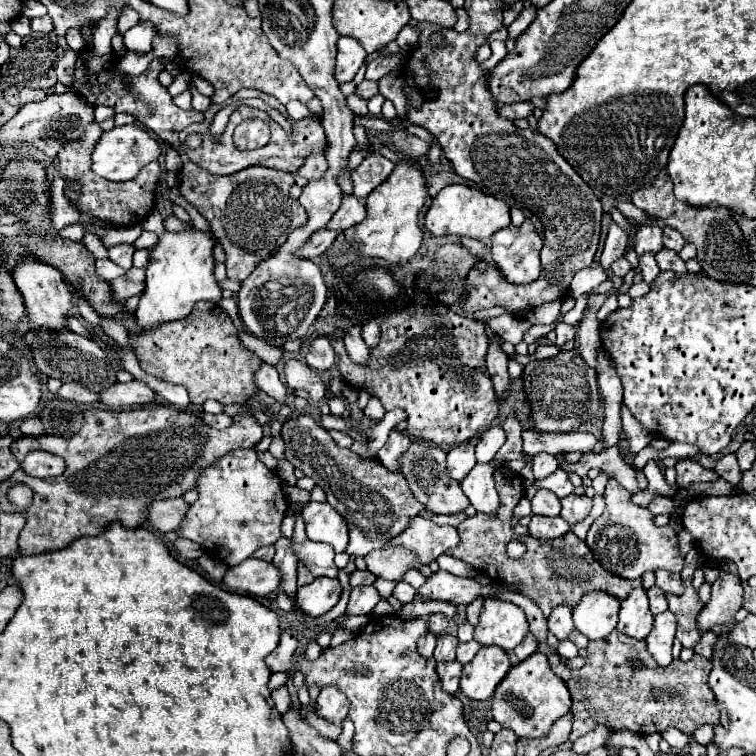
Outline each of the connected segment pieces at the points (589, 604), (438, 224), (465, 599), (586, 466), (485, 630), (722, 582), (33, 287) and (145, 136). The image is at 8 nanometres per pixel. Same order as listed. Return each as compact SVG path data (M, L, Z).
M592 591L574 607L574 627L588 639L604 639L618 621L620 601L604 591Z
M448 185L444 187L434 199L432 207L428 209L424 217L424 227L434 237L444 235L456 235L456 237L472 237L472 239L488 239L498 229L504 229L510 225L510 209L504 201L486 195L478 189L466 187L466 185Z
M438 571L418 589L420 599L436 599L452 605L468 605L476 597L490 597L494 585L478 585L474 579L462 579L448 571Z
M610 447L602 453L584 453L578 463L566 463L562 455L556 457L560 467L564 471L576 471L580 477L584 477L592 467L606 471L614 481L618 481L622 487L626 487L630 493L640 493L640 485L636 479L636 469L630 465L618 451L618 447Z
M484 599L480 621L474 627L474 641L480 645L496 645L512 653L516 645L528 635L524 611L508 601Z
M720 573L718 581L712 585L712 597L702 607L696 617L696 627L700 631L710 631L718 625L726 625L734 619L734 613L742 607L742 585L738 575Z
M22 253L16 259L16 267L12 271L12 277L14 277L16 285L18 285L20 295L24 297L24 305L26 305L32 329L54 329L54 331L58 331L58 329L66 327L64 317L72 309L72 305L70 305L72 291L66 285L64 277L62 277L62 273L58 269L54 269L50 263L34 257L32 253Z
M124 125L124 127L114 127L108 133L102 133L94 153L92 153L92 171L108 181L130 181L134 179L140 169L156 161L160 157L160 143L142 127L138 125Z

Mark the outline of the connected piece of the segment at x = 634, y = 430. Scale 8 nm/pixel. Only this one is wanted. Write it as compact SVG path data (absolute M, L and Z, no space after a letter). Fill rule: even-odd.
M626 405L620 407L620 417L622 417L622 431L624 431L624 435L626 435L626 439L628 439L628 445L630 445L630 453L636 455L640 449L644 449L644 447L652 441L652 437L650 437L650 433L646 433L646 431L642 429L642 425L632 417L632 413L628 411Z

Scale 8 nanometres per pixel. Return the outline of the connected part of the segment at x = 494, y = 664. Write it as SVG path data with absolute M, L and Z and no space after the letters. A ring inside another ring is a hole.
M486 647L476 653L476 657L464 667L460 679L460 691L474 701L490 699L498 681L510 669L510 659L502 649Z

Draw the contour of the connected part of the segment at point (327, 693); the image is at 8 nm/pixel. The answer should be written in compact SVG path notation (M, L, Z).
M334 687L322 689L316 703L318 703L316 713L326 721L330 721L332 725L342 725L344 719L348 717L348 701Z

